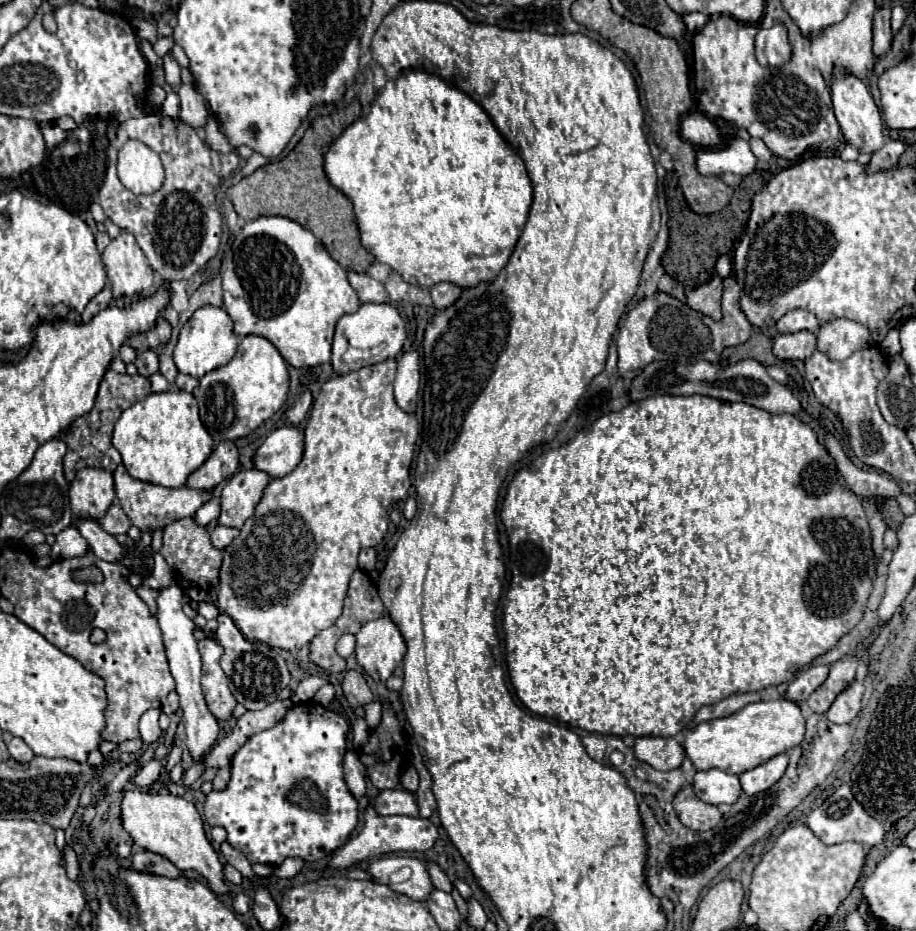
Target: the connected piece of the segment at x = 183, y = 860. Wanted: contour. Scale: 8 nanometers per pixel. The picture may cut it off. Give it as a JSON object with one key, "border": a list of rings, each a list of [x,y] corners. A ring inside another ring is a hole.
{"border":[[[141,790],[125,792],[123,804],[121,804],[121,818],[123,818],[123,828],[131,834],[137,846],[169,858],[179,870],[183,868],[197,870],[201,876],[207,878],[207,882],[211,884],[211,890],[217,896],[231,892],[225,882],[219,854],[213,850],[211,842],[207,840],[203,830],[203,820],[193,802],[173,794],[149,796],[149,792],[141,792]]]}

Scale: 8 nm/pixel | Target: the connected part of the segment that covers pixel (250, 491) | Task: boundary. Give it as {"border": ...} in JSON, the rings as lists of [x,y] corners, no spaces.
{"border":[[[241,470],[229,478],[221,492],[221,516],[219,524],[241,528],[263,498],[265,486],[271,476],[261,470]]]}

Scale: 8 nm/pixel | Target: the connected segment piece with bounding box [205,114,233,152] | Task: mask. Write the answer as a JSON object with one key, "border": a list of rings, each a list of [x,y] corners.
{"border":[[[209,114],[207,124],[205,124],[205,130],[207,130],[207,138],[205,138],[205,142],[207,142],[213,150],[217,150],[217,152],[231,152],[231,150],[233,150],[231,144],[227,142],[227,138],[223,136],[221,126],[219,126],[219,122],[215,120],[213,114]]]}

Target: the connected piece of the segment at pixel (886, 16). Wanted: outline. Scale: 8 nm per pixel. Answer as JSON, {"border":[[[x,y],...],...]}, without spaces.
{"border":[[[883,6],[875,12],[873,20],[873,52],[875,56],[883,56],[891,48],[893,32],[891,32],[891,6]]]}

